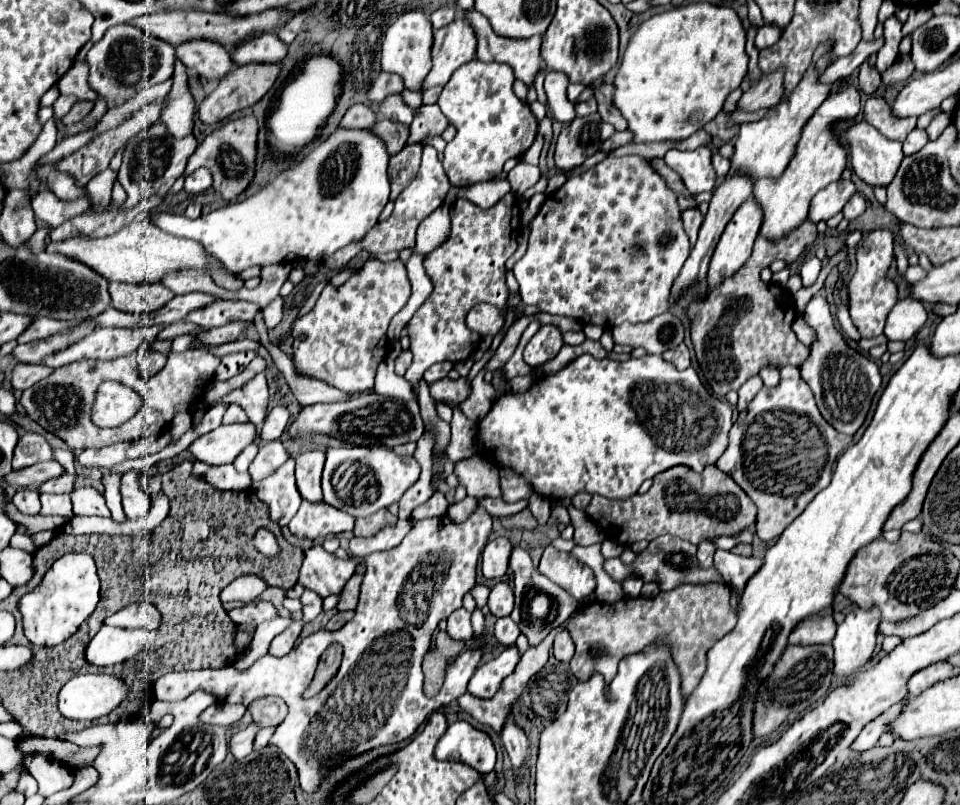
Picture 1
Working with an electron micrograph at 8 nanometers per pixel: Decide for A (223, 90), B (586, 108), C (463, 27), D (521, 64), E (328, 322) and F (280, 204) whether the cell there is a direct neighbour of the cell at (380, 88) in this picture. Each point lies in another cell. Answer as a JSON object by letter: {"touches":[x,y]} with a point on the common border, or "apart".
{"A":"apart","B":"apart","C":"apart","D":"apart","E":"apart","F":"apart"}

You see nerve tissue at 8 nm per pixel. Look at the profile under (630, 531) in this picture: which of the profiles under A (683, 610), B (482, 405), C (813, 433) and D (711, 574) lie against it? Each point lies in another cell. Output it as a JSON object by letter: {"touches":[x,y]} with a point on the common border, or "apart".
{"A":"apart","B":"apart","C":{"touches":[742,489]},"D":{"touches":[676,537]}}

